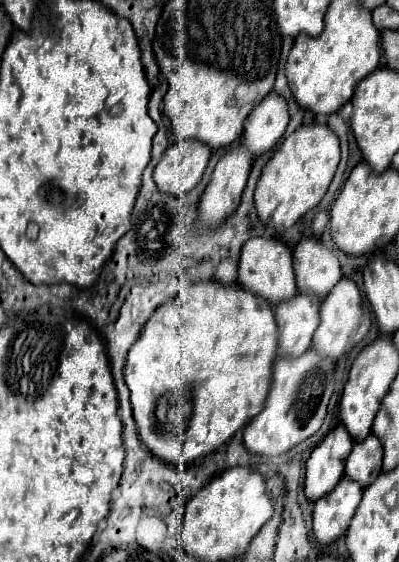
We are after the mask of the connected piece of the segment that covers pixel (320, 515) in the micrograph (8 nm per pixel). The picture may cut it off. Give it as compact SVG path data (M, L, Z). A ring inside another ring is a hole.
M343 477L331 493L313 505L313 535L319 543L329 545L345 535L349 521L361 501L363 489L357 481Z

